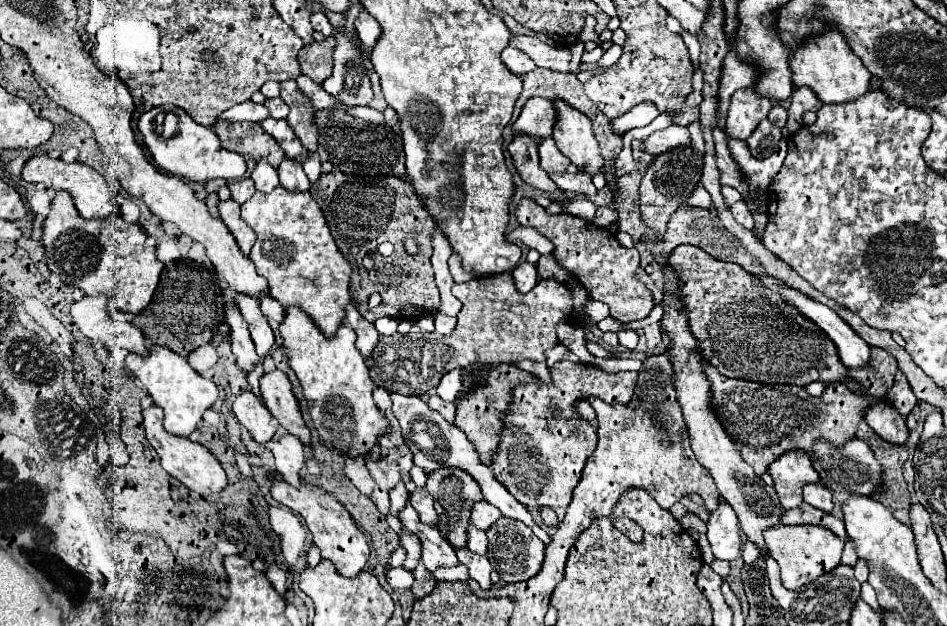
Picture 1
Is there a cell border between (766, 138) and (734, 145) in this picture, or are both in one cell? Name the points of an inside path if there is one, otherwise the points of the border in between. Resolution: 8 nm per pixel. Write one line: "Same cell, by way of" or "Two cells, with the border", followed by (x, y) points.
Two cells, with the border (747, 140), (747, 145), (750, 147), (751, 153), (756, 158), (767, 158), (768, 156), (771, 156), (772, 152), (778, 147), (778, 144), (783, 140)

